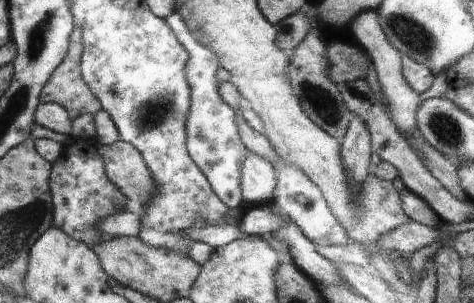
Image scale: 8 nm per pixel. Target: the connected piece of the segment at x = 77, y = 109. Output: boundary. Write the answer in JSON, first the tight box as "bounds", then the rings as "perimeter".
{"bounds":[40,26,102,120],"perimeter":[[[76,26],[71,35],[68,55],[40,93],[41,102],[61,104],[73,120],[81,114],[94,116],[102,108],[97,96],[87,87],[81,75],[83,51],[82,29]]]}

